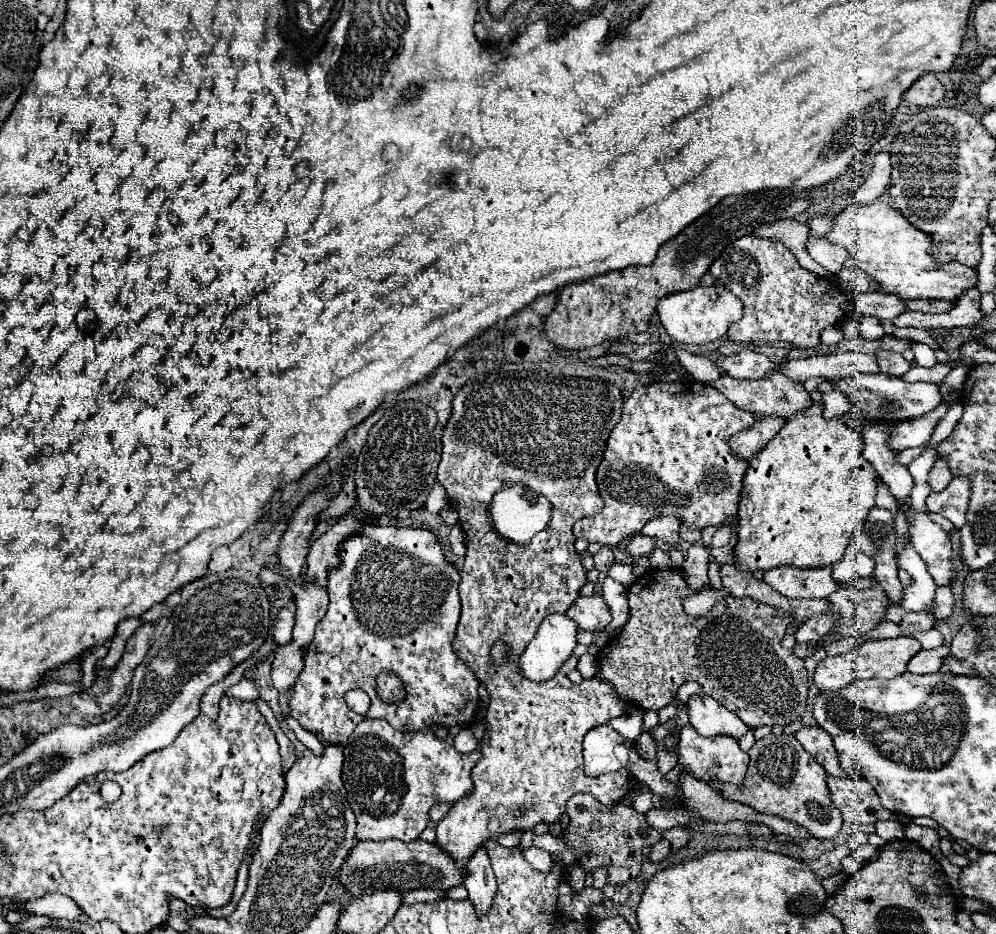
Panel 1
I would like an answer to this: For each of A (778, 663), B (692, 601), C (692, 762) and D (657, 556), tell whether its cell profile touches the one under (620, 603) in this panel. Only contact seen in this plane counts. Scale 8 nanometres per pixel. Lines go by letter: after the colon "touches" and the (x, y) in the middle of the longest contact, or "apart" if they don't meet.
A: touches (627, 618)
B: apart
C: apart
D: apart

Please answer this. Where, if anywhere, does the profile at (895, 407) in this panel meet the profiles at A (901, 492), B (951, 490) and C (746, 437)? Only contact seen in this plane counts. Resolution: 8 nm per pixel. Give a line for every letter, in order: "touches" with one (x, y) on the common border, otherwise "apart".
A: touches (885, 419)
B: apart
C: apart

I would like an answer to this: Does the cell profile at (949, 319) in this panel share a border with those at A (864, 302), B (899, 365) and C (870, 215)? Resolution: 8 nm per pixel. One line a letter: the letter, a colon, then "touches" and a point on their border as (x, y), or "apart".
A: touches (898, 315)
B: apart
C: touches (963, 293)

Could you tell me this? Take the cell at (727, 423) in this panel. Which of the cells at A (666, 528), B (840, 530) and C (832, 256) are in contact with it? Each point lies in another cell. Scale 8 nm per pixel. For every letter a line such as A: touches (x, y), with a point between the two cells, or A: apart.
A: touches (661, 515)
B: touches (741, 488)
C: apart

